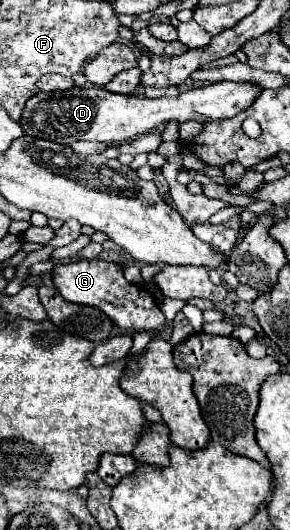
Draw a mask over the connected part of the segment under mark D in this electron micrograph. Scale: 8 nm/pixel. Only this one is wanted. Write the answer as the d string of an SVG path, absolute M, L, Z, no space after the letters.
M219 81L219 83L211 83L211 85L203 85L191 91L181 93L175 99L147 99L143 95L117 95L111 91L105 91L103 87L73 87L69 91L61 91L61 93L37 93L33 95L27 103L25 109L21 113L19 125L23 127L23 131L31 137L37 139L49 139L53 143L59 145L71 145L75 141L101 141L101 143L123 143L123 141L131 141L143 133L149 133L151 129L167 123L167 121L189 121L195 119L199 123L205 121L215 121L215 119L227 119L233 117L241 111L245 111L253 99L257 99L257 95L261 93L263 87L253 87L253 83L231 83L231 81Z

